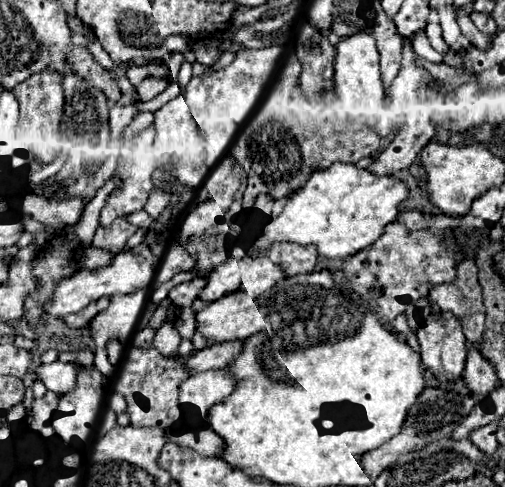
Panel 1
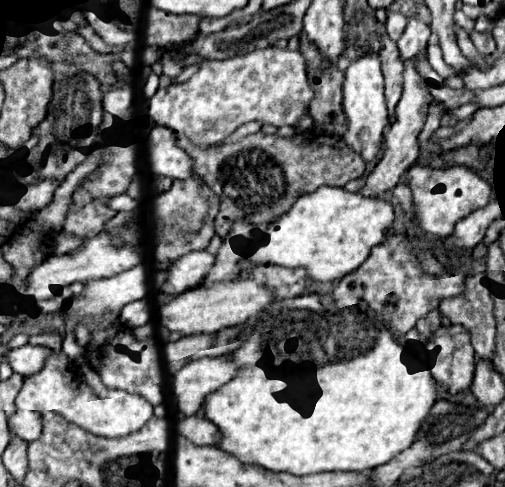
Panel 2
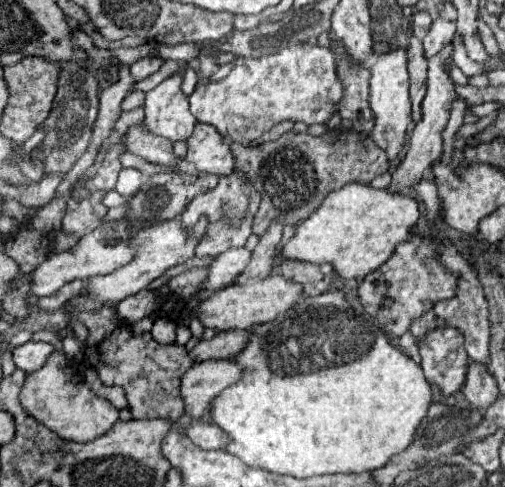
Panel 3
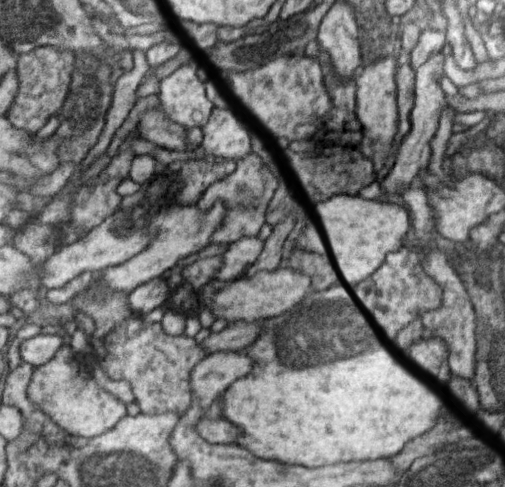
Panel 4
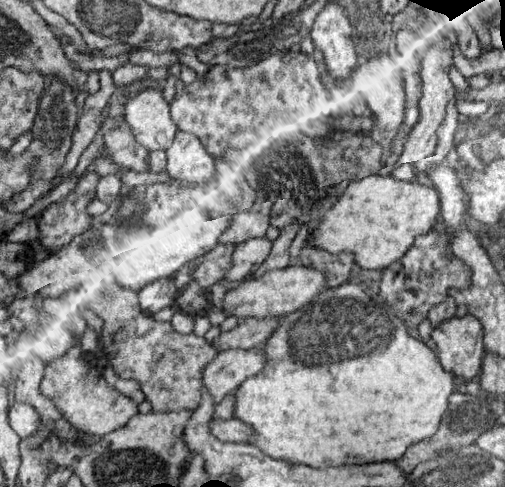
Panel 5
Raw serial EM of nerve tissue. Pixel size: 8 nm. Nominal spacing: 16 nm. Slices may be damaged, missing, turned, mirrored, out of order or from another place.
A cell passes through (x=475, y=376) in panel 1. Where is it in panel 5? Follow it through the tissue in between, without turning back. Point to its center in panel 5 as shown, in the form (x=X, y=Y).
(x=499, y=377)

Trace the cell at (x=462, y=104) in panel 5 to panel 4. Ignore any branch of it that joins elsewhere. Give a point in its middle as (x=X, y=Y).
(x=472, y=119)

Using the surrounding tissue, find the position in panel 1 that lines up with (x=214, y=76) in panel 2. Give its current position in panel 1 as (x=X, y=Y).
(x=250, y=66)

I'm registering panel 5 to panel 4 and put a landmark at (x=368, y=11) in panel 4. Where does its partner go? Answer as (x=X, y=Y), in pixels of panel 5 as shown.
(x=361, y=10)

